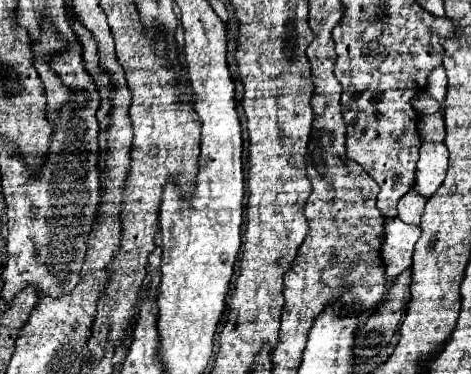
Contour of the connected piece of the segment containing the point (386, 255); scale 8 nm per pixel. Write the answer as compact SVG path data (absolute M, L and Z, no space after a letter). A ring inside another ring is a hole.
M399 218L385 220L385 240L381 250L381 260L385 264L387 276L393 278L411 266L411 256L419 232L421 232L419 226L405 224Z

